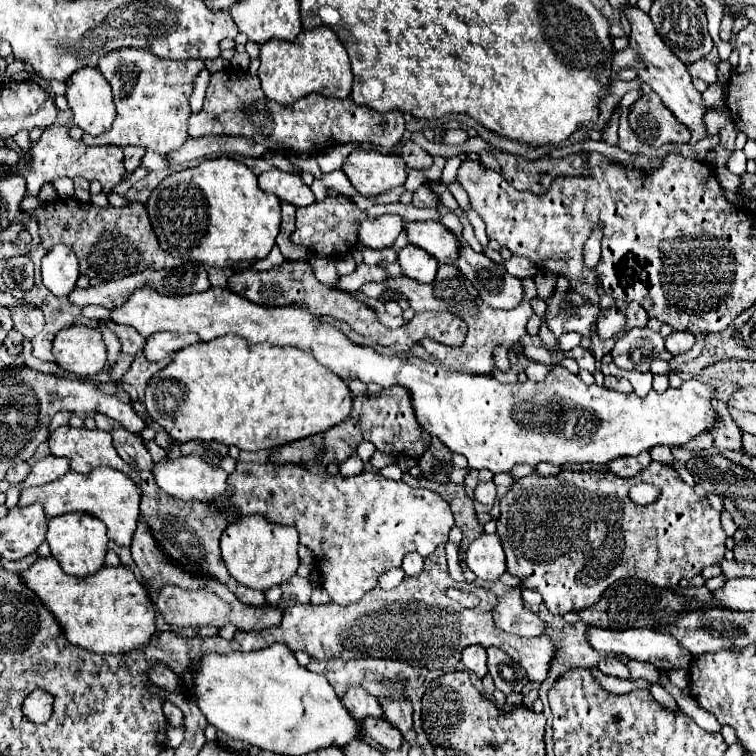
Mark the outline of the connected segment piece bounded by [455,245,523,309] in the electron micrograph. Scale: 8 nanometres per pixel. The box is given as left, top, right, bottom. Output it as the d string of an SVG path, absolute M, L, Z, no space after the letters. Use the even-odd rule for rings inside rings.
M469 245L459 247L457 269L473 283L483 303L493 309L513 309L521 303L521 281L507 273L499 263L493 263L487 255L475 253Z

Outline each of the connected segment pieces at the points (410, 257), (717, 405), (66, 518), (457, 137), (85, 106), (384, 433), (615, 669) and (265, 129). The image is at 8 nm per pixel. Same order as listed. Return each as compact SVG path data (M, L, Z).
M405 245L403 249L399 249L397 257L407 277L411 277L417 283L433 283L439 267L437 259L433 259L431 255L425 255L425 251L413 245Z
M713 399L713 411L719 417L719 425L709 431L713 437L713 447L717 447L719 451L725 451L725 449L741 451L741 429L731 419L731 415L727 411L727 403Z
M67 513L49 519L47 543L51 547L53 557L59 561L61 569L75 577L87 577L97 573L103 567L105 551L107 551L107 527L97 517L87 513Z
M453 129L453 131L447 131L445 135L443 135L443 143L445 145L461 145L461 143L465 143L469 137L467 137L467 131L463 131L463 129Z
M97 67L75 71L75 75L67 79L65 97L73 111L75 123L85 133L99 135L111 129L111 123L115 121L111 87Z
M395 385L395 387L383 389L379 395L371 395L371 393L355 395L353 397L353 411L345 421L341 421L339 425L335 425L335 427L331 427L319 435L305 437L305 439L299 439L299 441L293 441L293 443L287 443L283 447L273 449L271 463L277 463L277 465L297 463L303 467L329 465L329 463L339 465L349 455L355 453L357 445L363 439L375 443L375 447L383 453L405 455L405 457L413 457L413 459L419 459L419 455L431 443L431 435L419 427L409 391L401 385Z
M607 655L599 661L599 671L603 675L611 675L611 677L619 677L619 679L629 679L629 669L625 663L621 663L619 657L615 655Z
M221 71L211 75L211 83L205 93L205 103L199 113L189 117L189 137L205 135L243 135L255 143L285 153L305 151L317 155L327 147L343 143L371 143L379 145L383 153L389 153L405 133L405 121L401 111L379 113L365 105L355 105L351 99L327 99L311 93L297 99L291 105L279 105L263 97L263 89L257 75L249 71Z

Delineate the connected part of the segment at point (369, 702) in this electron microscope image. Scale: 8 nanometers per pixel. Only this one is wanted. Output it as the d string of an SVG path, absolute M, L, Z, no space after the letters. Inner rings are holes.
M349 687L343 695L343 705L359 721L365 717L383 717L383 711L377 699L371 693L367 693L363 687Z

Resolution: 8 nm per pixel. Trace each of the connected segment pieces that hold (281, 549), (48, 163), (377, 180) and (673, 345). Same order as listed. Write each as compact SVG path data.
M251 515L249 519L241 519L229 525L221 535L221 555L233 579L237 579L237 583L249 589L259 591L267 591L275 585L281 585L295 575L299 567L297 547L299 533L295 527L281 527L257 515Z
M53 125L49 127L37 143L31 145L31 159L29 159L29 169L27 169L27 153L21 153L21 161L17 163L17 175L25 175L29 183L29 197L37 197L43 183L57 179L57 177L83 177L87 181L99 181L103 185L103 193L111 193L117 183L121 183L129 173L123 167L123 149L115 145L105 145L105 147L89 147L83 141L75 141L69 137L69 127L63 125Z
M355 149L343 161L343 173L363 197L375 197L407 179L407 167L401 157L383 155L377 151Z
M673 331L669 337L665 337L665 349L671 355L679 355L679 353L689 351L693 347L693 343L695 343L695 337L685 331Z

